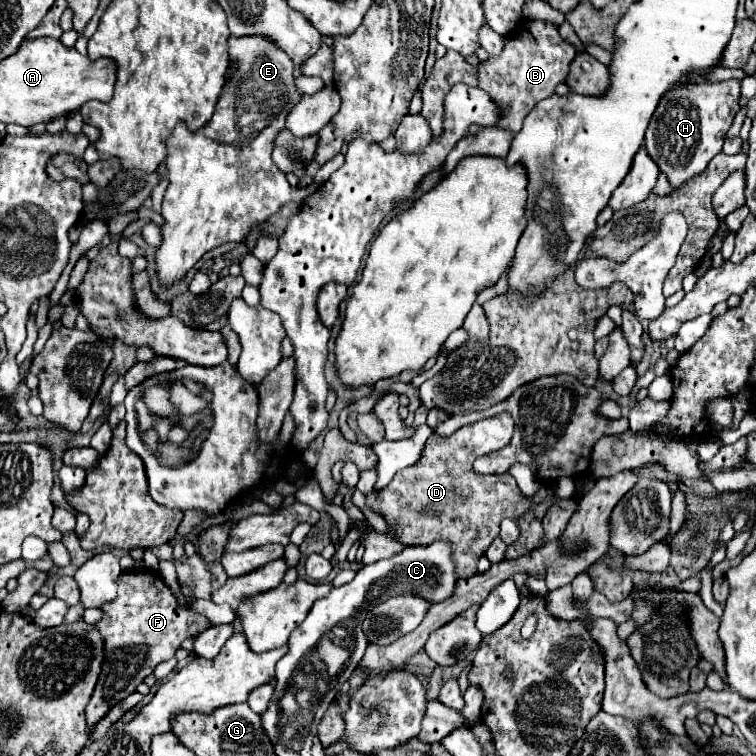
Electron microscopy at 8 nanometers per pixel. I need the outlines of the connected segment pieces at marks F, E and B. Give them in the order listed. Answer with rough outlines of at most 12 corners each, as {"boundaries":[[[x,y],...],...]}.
{"boundaries":[[[150,568],[118,578],[88,728],[210,628]],[[266,38],[166,140],[160,286],[308,196],[272,162],[300,100]],[[520,20],[478,86],[516,134],[564,82],[576,48],[556,24]]]}

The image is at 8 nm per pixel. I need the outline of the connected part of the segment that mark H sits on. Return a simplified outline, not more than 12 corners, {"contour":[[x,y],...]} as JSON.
{"contour":[[737,79],[676,86],[646,152],[676,190],[722,152]]}

